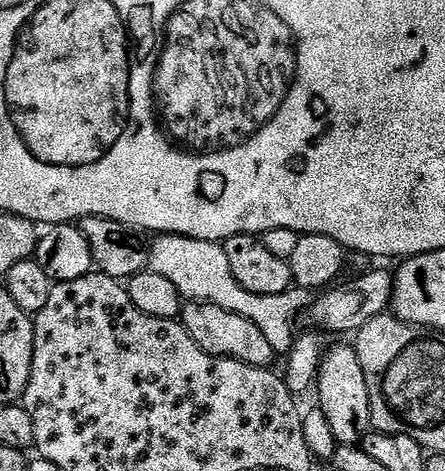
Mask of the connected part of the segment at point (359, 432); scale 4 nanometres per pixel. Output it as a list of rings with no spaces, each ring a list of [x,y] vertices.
[[[340,340],[337,346],[329,345],[320,362],[320,372],[316,377],[314,395],[318,408],[326,416],[333,430],[337,443],[342,446],[360,446],[364,438],[372,430],[372,405],[370,394],[366,388],[366,372],[362,372],[362,364],[358,361],[355,345]]]

